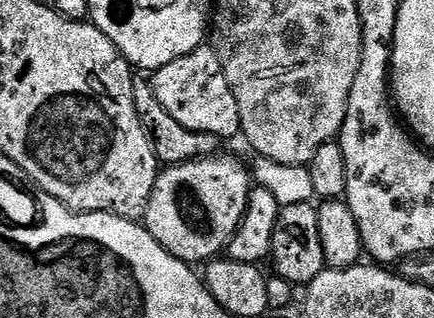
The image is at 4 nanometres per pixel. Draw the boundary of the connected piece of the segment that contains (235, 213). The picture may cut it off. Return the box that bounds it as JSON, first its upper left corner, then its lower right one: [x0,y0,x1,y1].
[146,156,252,264]

